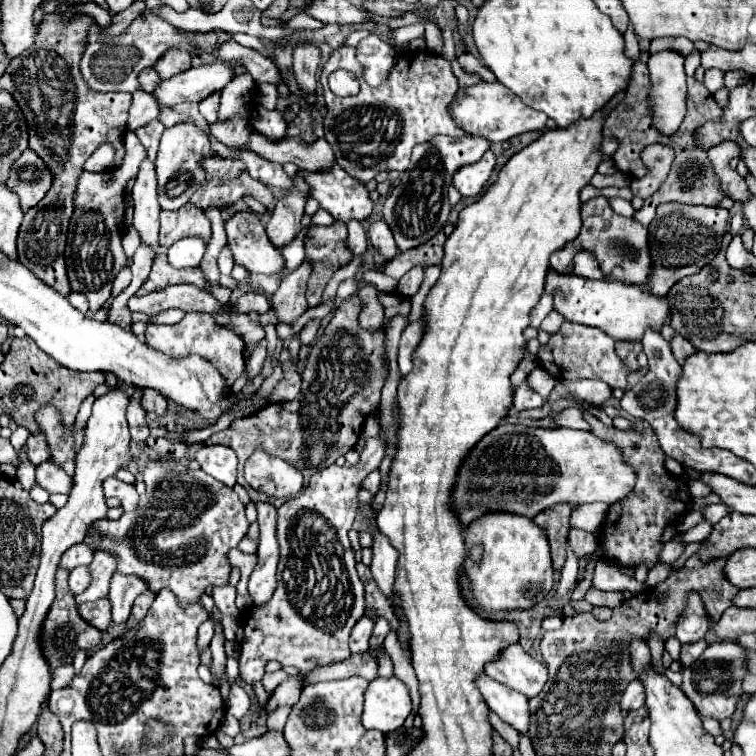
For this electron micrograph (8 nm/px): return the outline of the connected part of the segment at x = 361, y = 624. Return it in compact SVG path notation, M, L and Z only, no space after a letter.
M363 617L357 621L357 625L351 631L351 639L349 639L349 647L351 653L365 653L369 649L369 637L373 631L373 621Z

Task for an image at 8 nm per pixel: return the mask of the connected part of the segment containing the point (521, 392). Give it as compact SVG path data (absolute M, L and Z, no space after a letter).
M523 381L517 389L515 389L515 401L513 401L513 409L515 411L523 411L523 409L535 409L541 407L545 403L545 399L541 395L537 395L527 381Z

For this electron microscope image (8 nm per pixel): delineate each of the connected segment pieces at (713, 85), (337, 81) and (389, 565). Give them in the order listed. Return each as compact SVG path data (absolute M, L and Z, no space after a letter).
M707 69L703 85L707 87L709 93L715 93L717 89L723 87L723 71L721 69Z
M343 69L333 72L329 76L328 83L331 91L339 97L349 97L359 93L359 82L354 75Z
M373 527L371 533L373 533L371 573L373 573L379 589L383 591L383 595L391 597L391 589L393 589L393 583L395 583L397 549L393 549L393 545L389 543L389 539L377 527Z

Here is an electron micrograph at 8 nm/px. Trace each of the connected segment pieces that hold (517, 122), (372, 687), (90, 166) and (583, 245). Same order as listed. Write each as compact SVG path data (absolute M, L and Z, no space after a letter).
M479 81L477 85L459 91L459 97L451 105L451 115L467 135L485 137L487 141L497 141L497 143L527 131L543 131L547 121L545 113L527 107L517 95L513 95L509 89L505 89L505 85L497 81L495 83Z
M377 677L369 683L365 693L363 727L391 733L399 729L411 713L411 695L403 681L397 677Z
M101 145L85 163L87 171L105 171L113 167L113 147L111 145Z
M595 197L581 205L583 227L575 241L565 245L565 249L551 255L551 269L555 273L573 273L573 257L579 251L591 251L599 261L605 279L625 285L645 285L649 283L649 269L653 265L647 241L647 227L639 225L633 217L617 215L605 197Z

